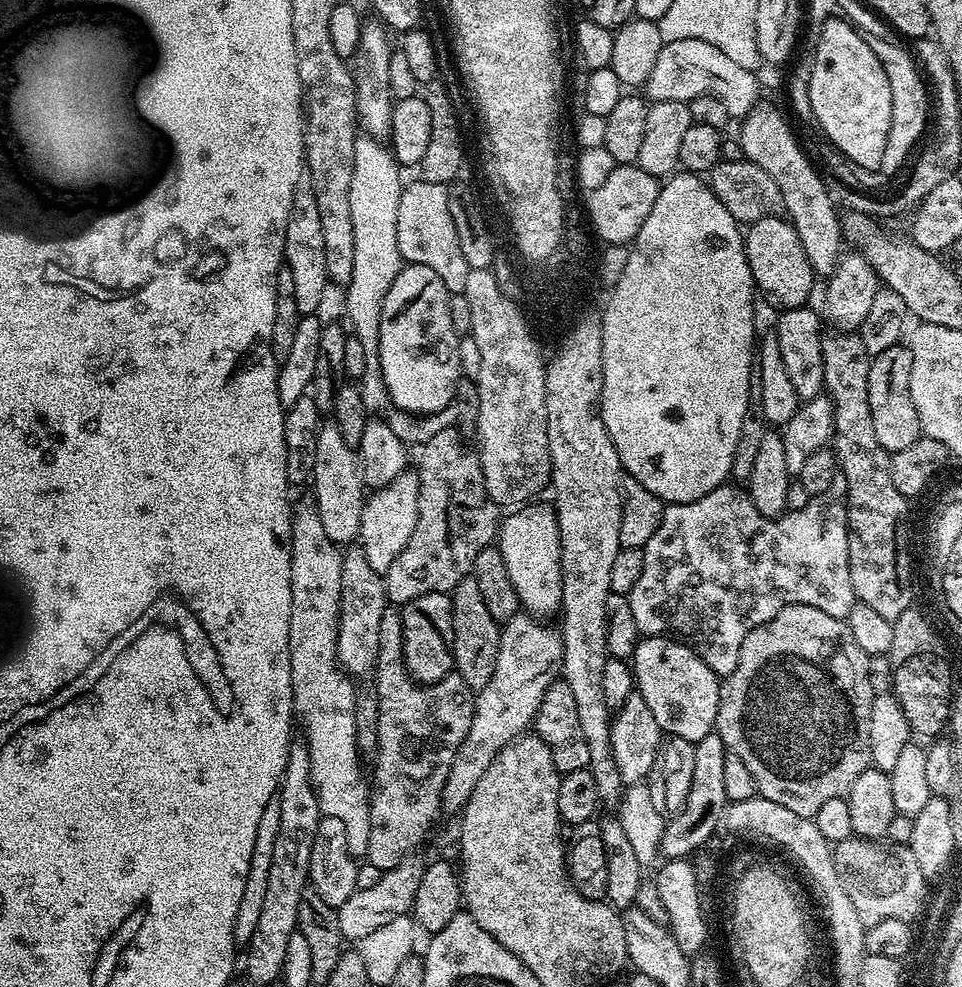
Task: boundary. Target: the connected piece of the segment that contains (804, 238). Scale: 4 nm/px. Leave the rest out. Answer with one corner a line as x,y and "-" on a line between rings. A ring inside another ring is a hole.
765,102
757,103
749,110
747,116
739,121
738,139
744,151
744,159
762,167
774,178
775,185
782,194
783,211
790,217
798,230
798,238
802,242
802,250
806,250
806,258
810,262
813,273
817,277
831,276
842,255
842,222
828,197
828,188
816,168
804,157
796,136
790,125
784,121
780,112
775,112

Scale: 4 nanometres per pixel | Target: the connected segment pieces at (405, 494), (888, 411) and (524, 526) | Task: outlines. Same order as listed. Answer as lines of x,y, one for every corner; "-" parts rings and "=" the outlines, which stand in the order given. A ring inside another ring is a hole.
406,470
398,478
394,478
394,482
390,482
385,488
375,489
365,499
358,546
366,554
366,562
370,562
375,572
388,572
394,558
398,558
398,554
406,550
406,542
410,542
410,534
414,534
414,526
418,522
420,487
422,485
418,482
415,471
=
896,343
872,357
870,366
870,419
874,422
874,435
878,443
890,454
898,450
906,450
920,437
918,410
914,410
914,398
910,398
910,362
912,351
903,343
=
529,502
503,517
498,529
498,547
502,554
502,562
506,562
506,574
510,582
514,582
514,590
520,599
521,609
527,615
537,618
548,618
561,611
562,602
562,570
560,569
560,527
556,521
555,511
541,502

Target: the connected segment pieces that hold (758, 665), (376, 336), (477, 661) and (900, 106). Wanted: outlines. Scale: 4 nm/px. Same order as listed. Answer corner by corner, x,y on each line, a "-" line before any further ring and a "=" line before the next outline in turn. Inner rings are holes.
786,606
778,610
778,614
770,618
770,622
746,634
742,650
738,654
738,666
734,666
732,673
723,677
720,682
714,731
720,735
728,751
738,754
738,758
742,758
742,763
750,769
759,795
765,796
770,802
778,802
778,806
786,806
786,810
794,810
794,814
802,814
809,818
816,817
818,809
830,798
847,797
850,786
854,786
854,781
858,779
858,774
862,774
870,766
870,706
874,693
870,686
868,658
869,656
858,647
858,642
854,642
854,634
850,634
847,619
839,620
826,614
826,610
818,610
814,606
=
364,138
354,146
354,174
350,174
350,222
354,224
354,268
350,282
343,289
344,308
348,311
351,335
362,342
366,352
366,370
359,377
362,402
370,414
377,414
405,442
423,442
434,438
438,430
453,427
453,417
448,414
433,414
417,420
411,413
396,407
384,385
380,369
380,319
382,302
398,278
402,261
398,250
398,202
402,191
402,169
387,147
379,139
=
469,574
452,589
452,663
455,675
470,686
473,694
482,691
490,676
494,674
494,662
498,662
498,646
500,645
501,621
495,620
482,598
482,590
478,590
476,577
=
903,45
898,48
884,47
879,53
881,60
884,61
884,67
887,68
888,79
892,84
890,134
886,134
886,151
882,153
879,170
888,178
892,178
904,163
906,163
905,165
909,163
914,149
925,139
926,129
930,124
930,88
918,67
915,55
909,49
907,52
907,47
-
908,155
910,155
909,160

